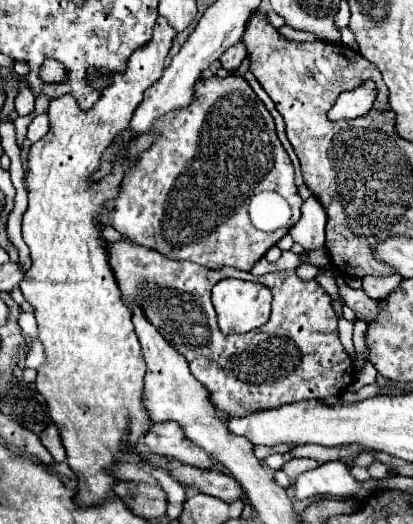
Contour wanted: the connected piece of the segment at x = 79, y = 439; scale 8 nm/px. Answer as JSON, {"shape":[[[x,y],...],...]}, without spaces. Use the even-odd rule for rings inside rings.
{"shape":[[[158,17],[152,39],[130,55],[126,71],[108,75],[108,85],[102,89],[92,109],[82,111],[70,95],[62,95],[50,103],[50,131],[28,151],[26,189],[30,205],[24,213],[22,235],[26,245],[30,247],[32,267],[20,283],[20,289],[26,301],[32,303],[36,309],[34,315],[38,321],[38,335],[46,353],[46,361],[38,369],[36,387],[48,403],[52,421],[60,429],[62,445],[68,455],[66,463],[76,473],[76,507],[94,507],[98,503],[104,503],[106,499],[112,499],[114,485],[118,483],[118,479],[114,479],[108,469],[116,465],[118,455],[124,453],[122,441],[128,437],[128,445],[134,449],[152,427],[142,395],[146,363],[138,345],[138,337],[134,333],[132,311],[124,303],[114,271],[110,269],[110,253],[106,251],[106,241],[100,229],[100,215],[104,213],[104,209],[108,209],[108,205],[118,199],[118,187],[124,177],[124,167],[114,165],[110,175],[98,181],[94,181],[92,175],[98,171],[102,153],[114,143],[114,139],[122,131],[128,129],[130,117],[142,101],[144,91],[160,79],[164,71],[164,59],[172,47],[174,37],[176,31],[168,25],[164,17]]]}

